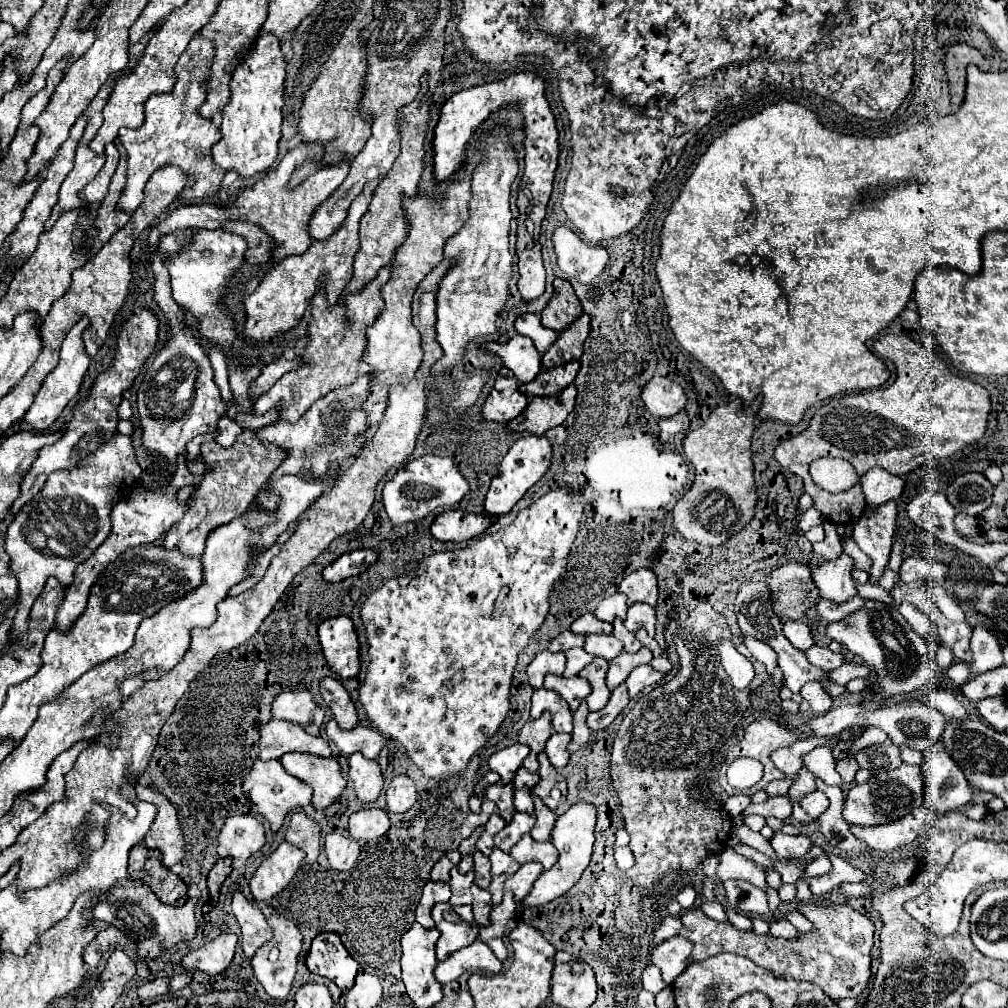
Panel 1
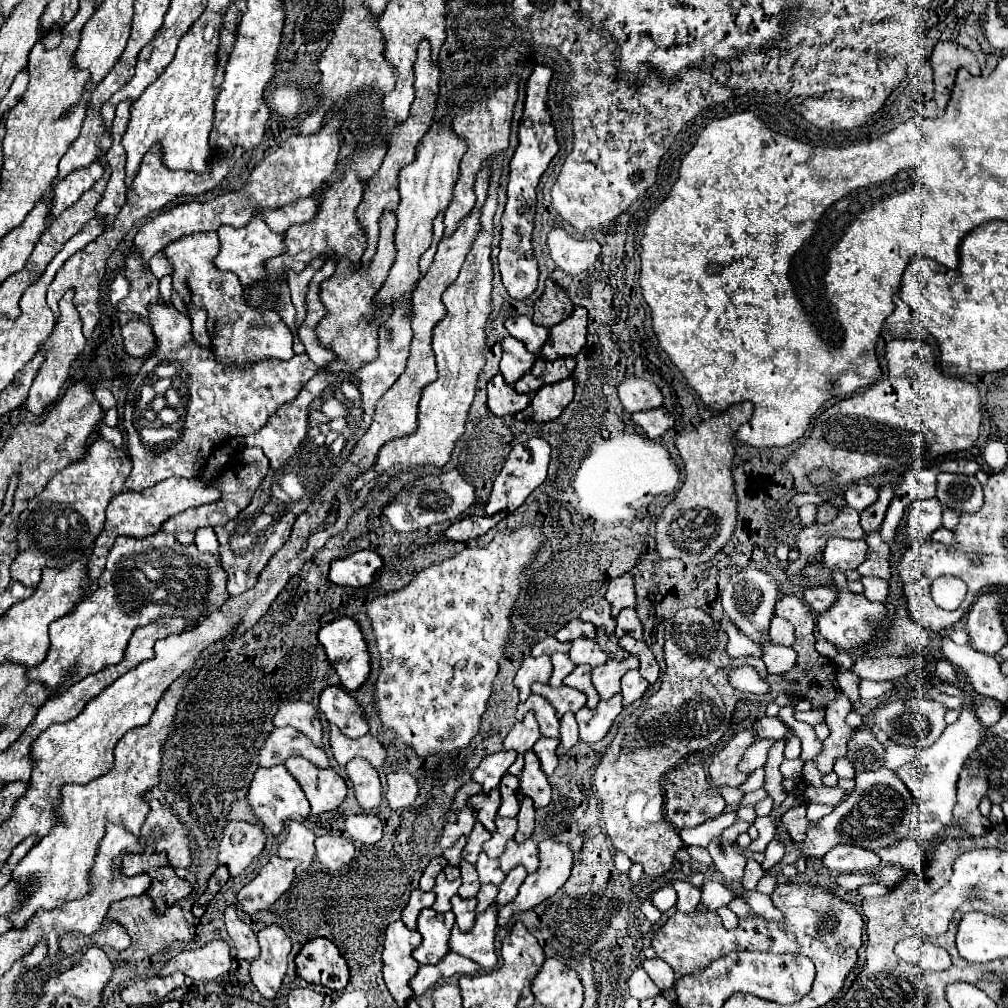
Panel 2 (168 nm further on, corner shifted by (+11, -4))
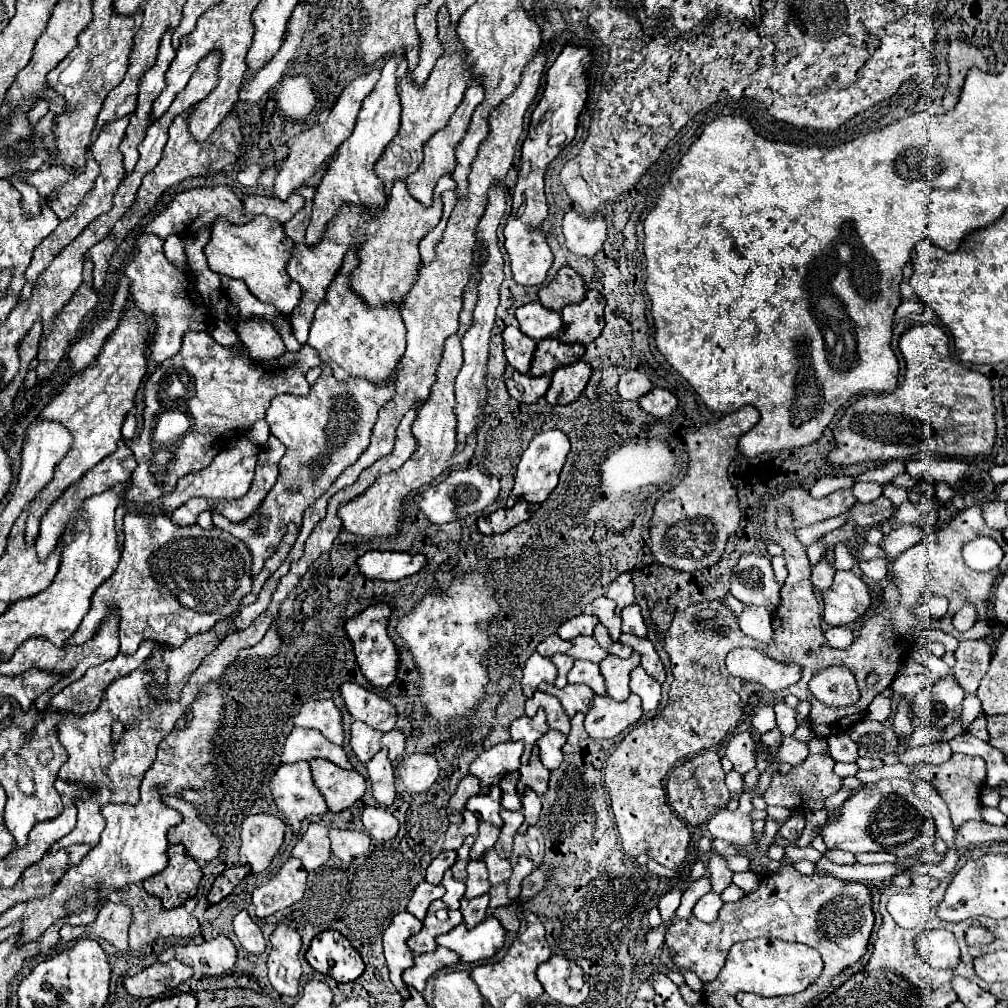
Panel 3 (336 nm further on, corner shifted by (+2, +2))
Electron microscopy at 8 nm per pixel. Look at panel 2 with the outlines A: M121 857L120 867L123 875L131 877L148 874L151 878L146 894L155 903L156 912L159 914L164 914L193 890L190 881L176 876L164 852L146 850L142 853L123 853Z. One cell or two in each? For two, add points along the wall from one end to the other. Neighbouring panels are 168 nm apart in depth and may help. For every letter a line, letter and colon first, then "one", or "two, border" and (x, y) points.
A: one

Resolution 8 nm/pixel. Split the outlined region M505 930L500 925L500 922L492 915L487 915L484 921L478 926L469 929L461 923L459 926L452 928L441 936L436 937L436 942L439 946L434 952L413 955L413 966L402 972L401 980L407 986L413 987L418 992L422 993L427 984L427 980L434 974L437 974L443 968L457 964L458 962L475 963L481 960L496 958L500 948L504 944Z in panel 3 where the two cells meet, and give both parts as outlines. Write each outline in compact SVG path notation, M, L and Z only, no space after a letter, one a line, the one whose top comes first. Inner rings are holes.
M487 915L478 926L469 929L461 923L441 936L436 937L439 946L453 950L465 963L496 958L504 944L505 930L492 915Z
M437 946L434 952L413 955L413 966L402 972L401 980L422 993L430 977L458 962L461 962L460 956L453 950Z

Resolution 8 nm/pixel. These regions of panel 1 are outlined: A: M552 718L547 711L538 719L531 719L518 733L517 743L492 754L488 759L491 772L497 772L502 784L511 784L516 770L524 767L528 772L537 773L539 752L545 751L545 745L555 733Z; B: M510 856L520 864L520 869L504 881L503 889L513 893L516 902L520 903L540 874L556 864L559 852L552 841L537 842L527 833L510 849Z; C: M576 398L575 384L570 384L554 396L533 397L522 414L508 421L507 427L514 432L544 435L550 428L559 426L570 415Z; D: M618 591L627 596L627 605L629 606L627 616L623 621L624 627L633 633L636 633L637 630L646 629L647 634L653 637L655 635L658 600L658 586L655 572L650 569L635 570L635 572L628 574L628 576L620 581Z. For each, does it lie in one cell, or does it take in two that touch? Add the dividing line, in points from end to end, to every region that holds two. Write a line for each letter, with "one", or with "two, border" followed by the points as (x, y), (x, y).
A: two, border (517, 743), (523, 743), (529, 749), (522, 760), (523, 766)
B: two, border (520, 865), (536, 861), (544, 869)
C: one
D: two, border (629, 606), (637, 601), (642, 601), (655, 608)

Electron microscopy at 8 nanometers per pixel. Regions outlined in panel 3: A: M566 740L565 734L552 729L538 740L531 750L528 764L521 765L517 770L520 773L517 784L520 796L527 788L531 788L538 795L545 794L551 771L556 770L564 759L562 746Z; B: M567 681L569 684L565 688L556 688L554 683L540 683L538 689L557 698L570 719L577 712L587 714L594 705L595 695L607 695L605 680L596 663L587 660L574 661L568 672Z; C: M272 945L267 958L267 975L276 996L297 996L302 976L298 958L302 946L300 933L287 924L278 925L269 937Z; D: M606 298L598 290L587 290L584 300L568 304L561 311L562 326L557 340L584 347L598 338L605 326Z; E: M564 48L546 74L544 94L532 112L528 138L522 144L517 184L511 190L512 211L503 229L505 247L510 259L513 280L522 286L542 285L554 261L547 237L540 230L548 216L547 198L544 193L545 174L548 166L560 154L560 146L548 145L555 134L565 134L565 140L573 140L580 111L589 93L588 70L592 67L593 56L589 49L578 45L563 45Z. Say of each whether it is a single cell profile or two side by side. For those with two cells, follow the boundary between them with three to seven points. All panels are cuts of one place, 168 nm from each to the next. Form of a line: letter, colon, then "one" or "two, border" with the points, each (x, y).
A: two, border (537, 745), (539, 760), (550, 771)
B: two, border (569, 684), (584, 683), (595, 694)
C: one
D: one
E: one

